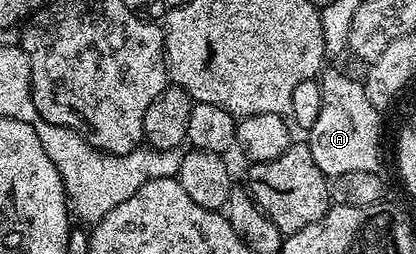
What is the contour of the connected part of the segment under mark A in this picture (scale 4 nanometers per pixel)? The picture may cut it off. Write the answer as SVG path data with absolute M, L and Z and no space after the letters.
M322 71L319 76L323 102L319 110L319 118L315 118L315 126L307 129L307 143L315 162L320 168L328 169L333 164L332 171L350 172L351 170L378 171L377 159L381 156L381 116L382 113L371 102L365 93L364 83L360 79L352 80L341 72Z

